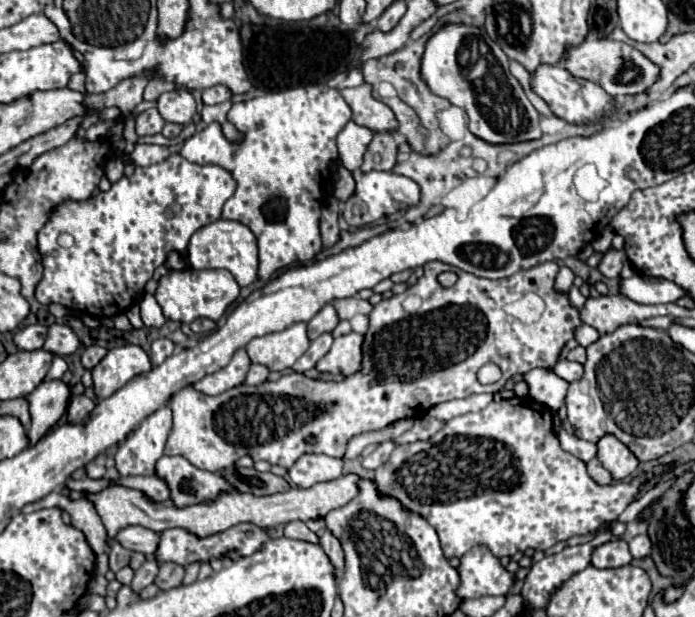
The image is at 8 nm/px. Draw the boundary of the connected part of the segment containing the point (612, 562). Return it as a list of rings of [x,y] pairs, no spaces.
[[[613,538],[597,546],[597,550],[593,550],[593,556],[591,556],[591,564],[595,568],[617,568],[629,562],[631,562],[631,554],[629,554],[627,542],[621,538]]]

